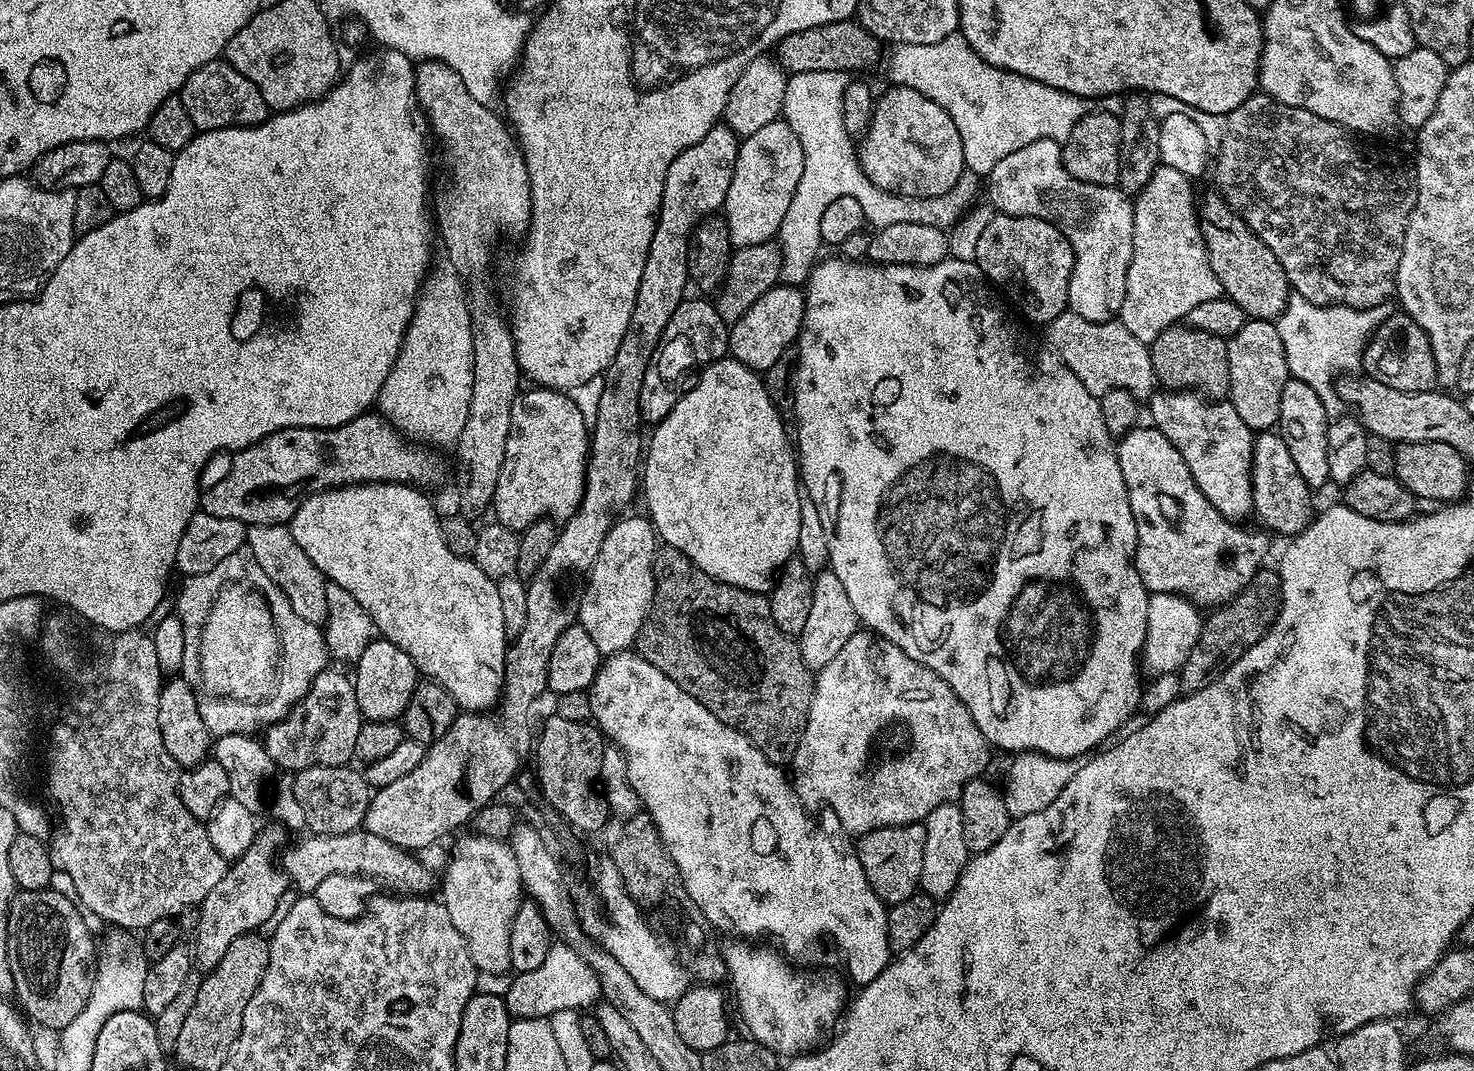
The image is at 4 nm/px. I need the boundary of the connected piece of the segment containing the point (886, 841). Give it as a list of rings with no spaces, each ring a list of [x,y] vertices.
[[[923,823],[886,826],[870,830],[859,837],[854,844],[858,862],[866,870],[866,882],[878,894],[885,906],[906,902],[906,898],[917,895],[922,874],[922,850],[926,850],[926,830]]]

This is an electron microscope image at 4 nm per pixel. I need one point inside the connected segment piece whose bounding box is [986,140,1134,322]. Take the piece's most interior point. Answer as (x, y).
(1096, 219)

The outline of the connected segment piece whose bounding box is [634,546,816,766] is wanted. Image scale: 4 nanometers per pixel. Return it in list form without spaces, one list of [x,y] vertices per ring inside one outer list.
[[[667,546],[661,547],[656,553],[654,578],[656,579],[656,589],[652,599],[652,608],[648,611],[646,622],[636,639],[635,651],[639,652],[642,658],[646,658],[646,662],[650,662],[650,666],[658,666],[658,670],[662,670],[662,674],[666,674],[666,678],[670,678],[670,682],[678,682],[678,686],[682,686],[682,690],[686,690],[686,694],[690,694],[690,698],[702,702],[702,706],[706,706],[706,710],[710,710],[710,714],[714,714],[714,718],[718,718],[726,726],[730,726],[748,737],[756,745],[758,751],[772,764],[791,765],[794,754],[798,750],[800,735],[806,726],[806,718],[810,714],[810,702],[816,689],[816,681],[813,672],[806,666],[806,662],[802,662],[802,650],[799,643],[782,630],[778,630],[778,622],[774,622],[774,614],[770,614],[768,596],[738,586],[722,584],[710,574],[703,572],[690,558],[686,558],[686,554]]]

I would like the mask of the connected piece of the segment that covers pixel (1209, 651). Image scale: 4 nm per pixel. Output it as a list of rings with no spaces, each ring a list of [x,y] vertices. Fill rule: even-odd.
[[[1261,567],[1254,574],[1252,582],[1233,600],[1207,613],[1202,634],[1178,673],[1181,693],[1202,690],[1220,675],[1225,666],[1242,658],[1242,654],[1246,654],[1250,646],[1257,644],[1268,633],[1268,628],[1276,621],[1276,613],[1280,610],[1280,574],[1275,567],[1268,567]]]

